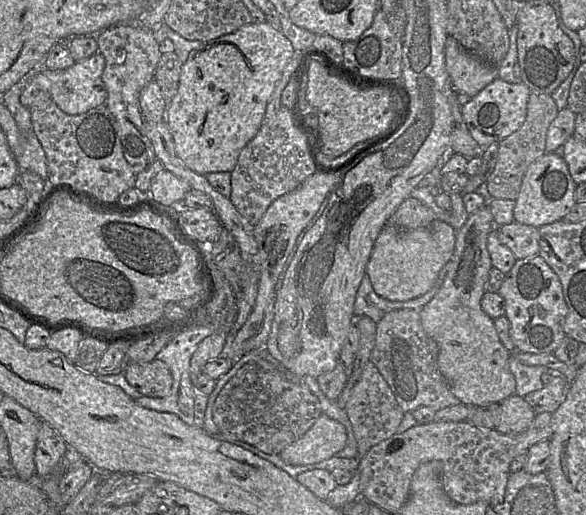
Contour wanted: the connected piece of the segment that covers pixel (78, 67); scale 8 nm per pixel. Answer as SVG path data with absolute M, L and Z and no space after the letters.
M96 52L89 58L75 62L72 66L63 70L43 69L44 75L50 81L49 94L51 100L62 112L68 115L83 114L105 104L107 90L102 81L104 66L105 59L103 55Z

